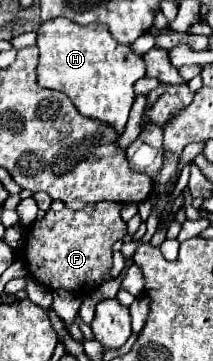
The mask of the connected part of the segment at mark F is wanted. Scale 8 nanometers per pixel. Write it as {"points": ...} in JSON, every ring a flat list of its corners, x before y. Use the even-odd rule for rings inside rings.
{"points":[[87,204,81,210,49,210,41,220,35,220,25,236,27,270,49,290,69,290,87,294,103,284,113,266,113,244,123,238,125,222,119,214,121,204]]}

